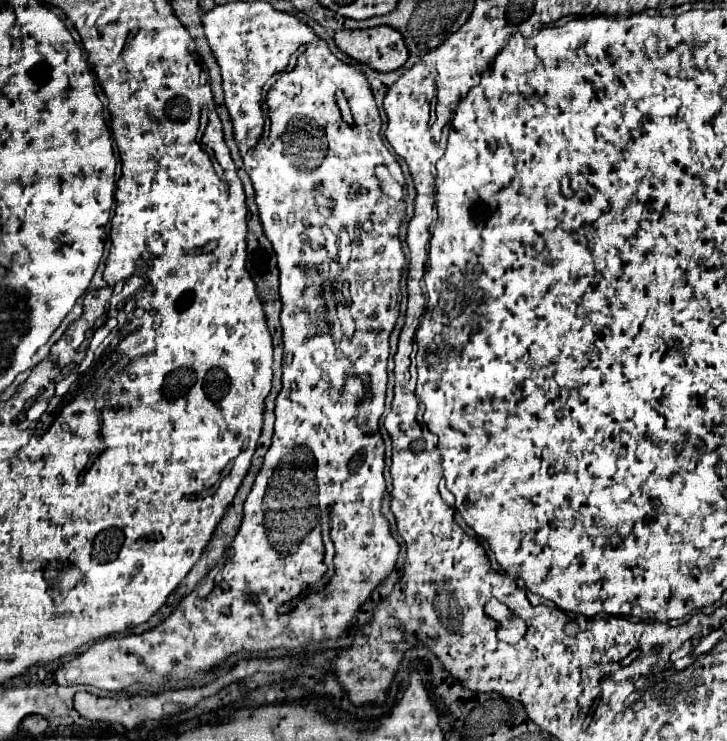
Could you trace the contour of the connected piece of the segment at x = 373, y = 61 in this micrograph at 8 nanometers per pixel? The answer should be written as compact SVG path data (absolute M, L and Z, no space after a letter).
M393 27L341 29L333 39L339 51L375 71L395 71L409 57L401 33Z

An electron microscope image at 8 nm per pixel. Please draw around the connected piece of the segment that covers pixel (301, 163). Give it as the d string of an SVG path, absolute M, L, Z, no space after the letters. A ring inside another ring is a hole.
M231 1L231 3L225 3L225 5L217 5L215 9L211 9L209 13L203 15L203 27L205 27L205 35L209 39L209 45L211 45L211 51L215 53L215 59L221 67L221 75L223 75L223 91L225 91L225 105L229 109L229 115L231 115L231 121L233 121L233 133L234 139L237 141L237 146L239 148L241 157L251 181L253 181L253 187L255 187L255 201L259 205L259 217L261 217L261 223L263 223L263 229L265 229L265 235L267 239L273 243L273 249L277 253L277 263L279 263L279 271L281 271L281 287L279 287L279 293L281 293L281 303L283 303L283 311L281 311L281 327L283 327L283 343L285 343L285 351L283 351L283 389L279 393L275 402L275 423L274 423L274 433L273 441L271 441L271 447L265 455L265 461L263 461L263 467L251 487L251 493L247 495L245 499L245 507L243 507L243 521L241 521L241 527L237 531L237 535L233 537L231 545L227 547L225 555L219 559L219 563L205 575L205 579L199 581L199 587L203 587L203 583L211 585L211 591L207 595L199 595L199 593L189 593L187 597L181 599L181 603L173 609L173 613L161 623L157 625L155 629L151 631L145 631L141 635L127 635L127 637L119 637L119 639L105 639L105 641L97 641L93 643L87 651L79 653L75 659L59 665L53 673L53 681L57 685L93 685L93 687L99 687L99 689L105 689L105 691L121 691L121 689L127 689L131 687L133 683L163 683L165 679L199 679L203 677L203 673L211 667L215 667L221 659L233 655L233 653L239 653L239 651L269 651L269 649L297 649L301 645L311 645L311 643L317 643L317 641L323 641L323 639L337 639L345 629L347 625L351 623L351 619L355 617L355 613L359 611L359 607L367 601L367 597L373 593L373 589L395 569L395 561L397 561L397 555L399 555L399 543L391 537L391 531L389 531L389 523L385 521L385 517L381 517L381 499L383 499L383 493L385 493L385 479L383 479L383 457L385 457L385 445L383 445L383 439L381 439L381 433L379 433L379 417L383 415L383 403L385 403L385 385L387 385L387 357L389 357L389 335L393 329L365 329L365 287L363 283L369 283L369 279L357 279L353 277L353 267L349 267L351 271L349 273L349 283L359 283L359 291L361 293L355 293L352 295L352 299L355 299L355 333L349 337L345 335L343 327L341 327L341 321L339 321L339 315L337 315L337 287L335 287L335 281L331 277L331 253L327 251L327 237L323 233L325 227L329 227L329 215L337 209L345 209L341 211L343 217L345 217L345 229L347 233L353 237L353 243L355 249L351 253L351 261L375 261L377 269L375 269L375 283L381 283L381 293L383 295L391 295L391 291L399 291L399 281L401 281L401 269L405 265L405 255L403 255L403 249L401 249L401 241L399 241L399 223L403 219L403 211L401 213L389 213L389 201L383 197L383 201L377 197L379 191L377 191L377 182L380 182L377 177L375 177L374 170L377 165L385 165L389 171L401 171L397 159L389 153L389 149L383 145L381 141L381 117L379 117L379 109L375 105L375 99L373 99L373 93L371 93L371 87L367 85L367 79L363 77L363 73L359 73L357 69L345 65L343 61L339 61L333 53L331 53L327 43L321 41L315 31L305 25L303 21L299 21L295 15L289 15L289 13L281 13L277 9L273 9L269 3L265 1ZM301 45L307 45L307 49L299 55L295 67L287 73L283 73L275 85L269 89L267 93L267 105L269 105L269 119L271 119L271 129L270 134L267 138L261 138L263 135L263 125L265 125L265 117L263 117L263 111L261 111L261 91L263 91L263 85L265 81L275 75L277 72L285 70L287 67L287 61L291 57L291 53L295 53L295 49L299 49ZM329 509L329 519L331 519L331 529L333 529L333 543L335 543L335 575L331 577L331 581L317 593L309 593L305 595L301 601L295 603L297 597L301 597L305 593L305 589L317 581L323 573L325 573L325 565L323 565L323 543L321 543L321 535L319 535L319 515L321 511ZM283 603L295 603L293 609L279 609L279 605Z

